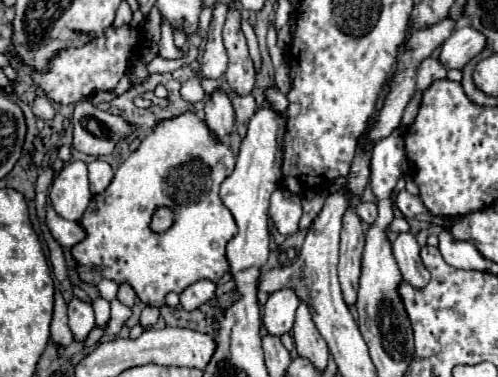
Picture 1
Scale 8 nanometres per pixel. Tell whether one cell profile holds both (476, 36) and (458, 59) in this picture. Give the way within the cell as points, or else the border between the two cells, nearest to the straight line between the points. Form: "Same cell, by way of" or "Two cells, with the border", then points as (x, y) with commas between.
Same cell, by way of (466, 47)

